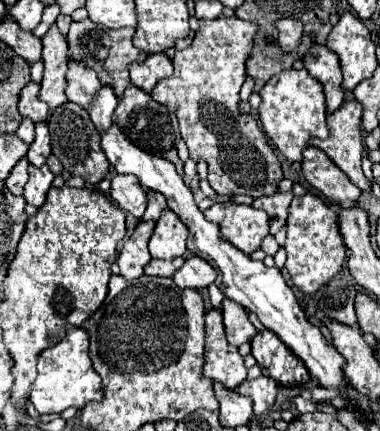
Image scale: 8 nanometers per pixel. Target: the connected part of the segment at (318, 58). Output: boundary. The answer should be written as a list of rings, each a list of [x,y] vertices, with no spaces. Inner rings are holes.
[[[315,44],[305,54],[303,64],[307,72],[311,72],[323,84],[327,112],[333,114],[343,104],[343,98],[345,98],[343,88],[341,88],[341,66],[339,66],[337,56],[333,56],[329,48]]]

